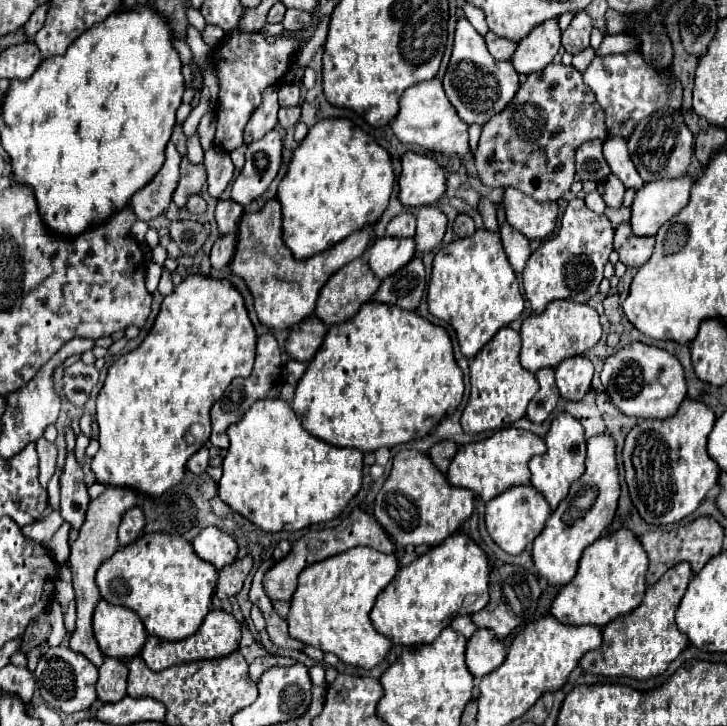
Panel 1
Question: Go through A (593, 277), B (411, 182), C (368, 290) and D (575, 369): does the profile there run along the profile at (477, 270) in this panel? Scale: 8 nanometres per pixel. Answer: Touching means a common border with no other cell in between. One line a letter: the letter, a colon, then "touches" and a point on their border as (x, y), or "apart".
A: touches (522, 292)
B: apart
C: apart
D: apart

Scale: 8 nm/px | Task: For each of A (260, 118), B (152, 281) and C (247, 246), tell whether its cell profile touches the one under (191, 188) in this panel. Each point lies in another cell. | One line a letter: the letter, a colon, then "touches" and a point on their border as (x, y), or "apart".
A: apart
B: apart
C: apart

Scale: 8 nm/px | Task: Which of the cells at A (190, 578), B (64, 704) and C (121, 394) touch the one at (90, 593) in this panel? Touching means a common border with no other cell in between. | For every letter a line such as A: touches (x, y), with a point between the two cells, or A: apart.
A: touches (96, 573)
B: touches (83, 655)
C: touches (127, 489)

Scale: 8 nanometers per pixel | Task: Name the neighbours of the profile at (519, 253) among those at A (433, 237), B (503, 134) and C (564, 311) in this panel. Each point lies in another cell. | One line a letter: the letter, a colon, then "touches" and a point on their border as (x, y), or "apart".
A: apart
B: apart
C: apart

